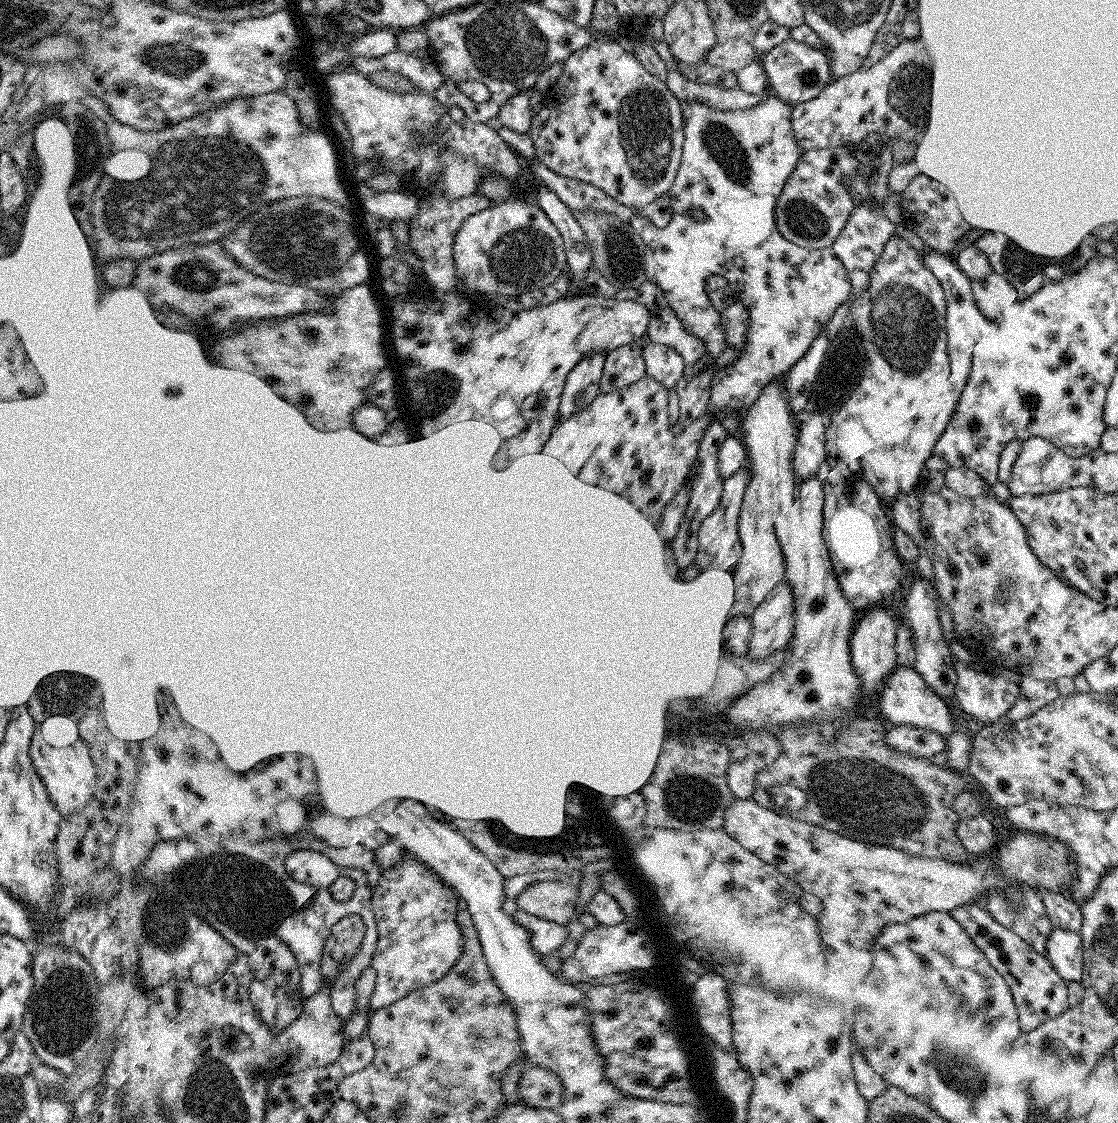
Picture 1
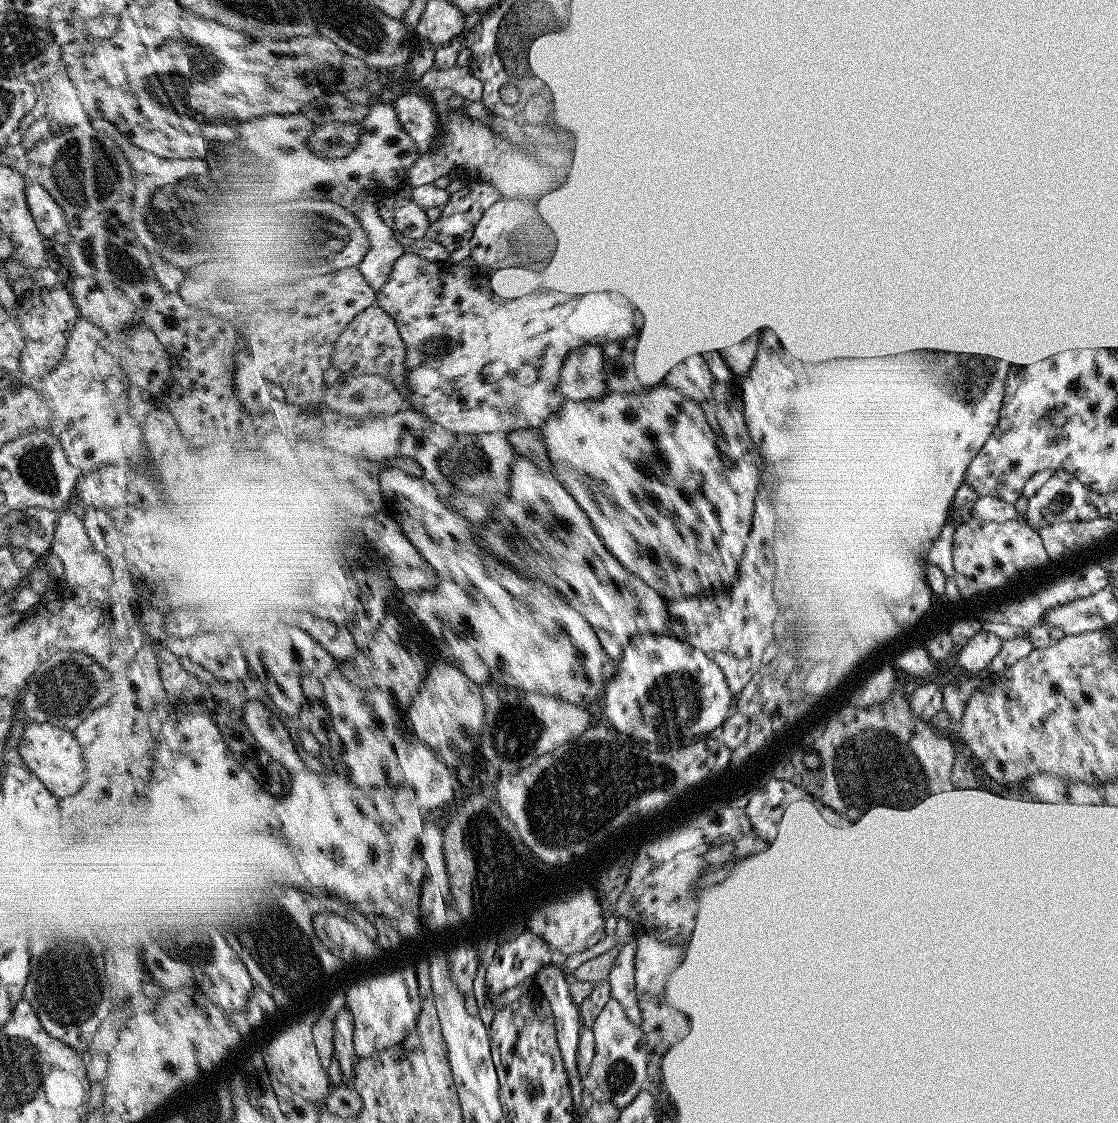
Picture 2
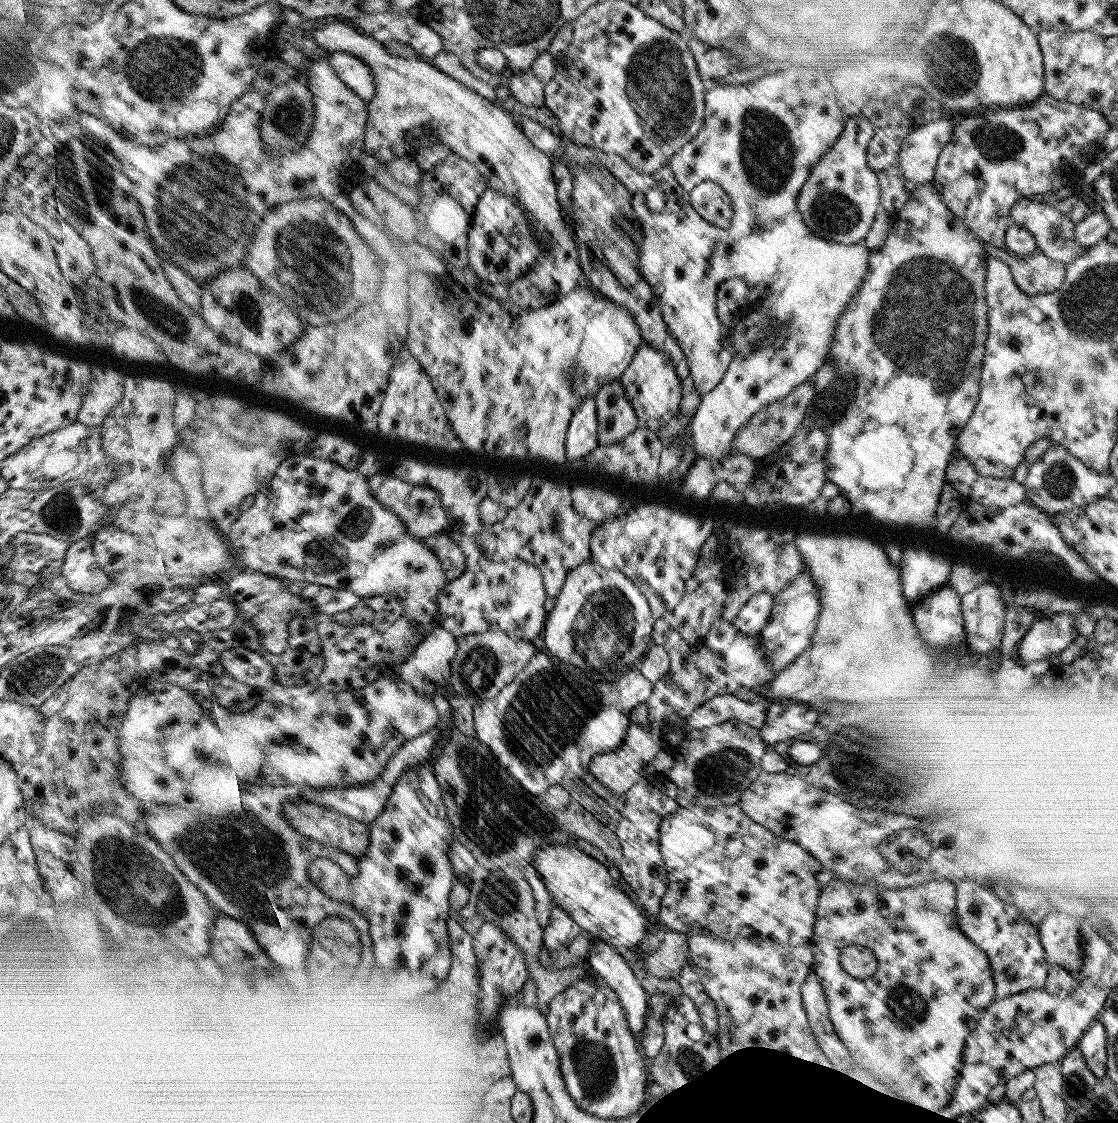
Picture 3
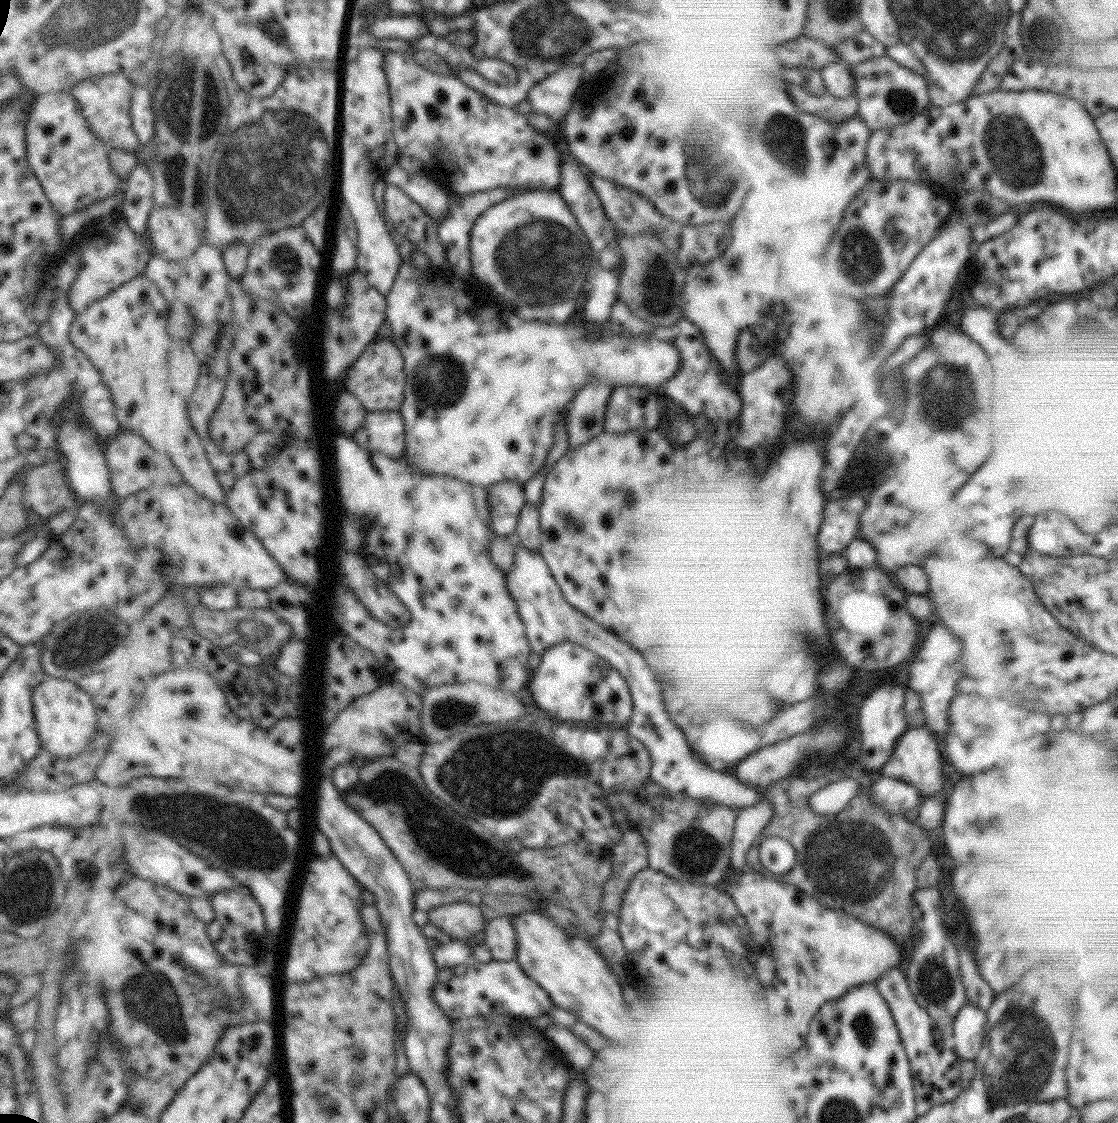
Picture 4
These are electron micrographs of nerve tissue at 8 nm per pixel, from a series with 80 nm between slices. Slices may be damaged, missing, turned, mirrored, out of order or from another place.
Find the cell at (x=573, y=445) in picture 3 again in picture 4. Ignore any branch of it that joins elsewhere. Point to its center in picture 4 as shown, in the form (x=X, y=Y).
(x=586, y=417)

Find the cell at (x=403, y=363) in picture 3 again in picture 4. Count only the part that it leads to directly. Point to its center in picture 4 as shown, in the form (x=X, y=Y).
(x=380, y=381)

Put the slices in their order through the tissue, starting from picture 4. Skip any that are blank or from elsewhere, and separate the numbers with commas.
4, 1, 2, 3

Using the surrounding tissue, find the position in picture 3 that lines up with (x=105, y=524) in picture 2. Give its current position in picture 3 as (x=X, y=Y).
(x=119, y=548)

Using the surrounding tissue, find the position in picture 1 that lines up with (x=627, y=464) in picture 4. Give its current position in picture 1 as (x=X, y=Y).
(x=618, y=409)

